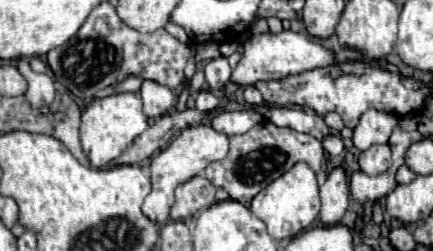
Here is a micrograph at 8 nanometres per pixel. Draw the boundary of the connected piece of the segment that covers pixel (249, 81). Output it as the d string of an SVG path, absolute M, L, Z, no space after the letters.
M281 31L281 33L257 33L249 37L245 43L243 57L239 65L233 69L231 81L235 85L255 85L257 81L271 81L271 79L283 79L287 75L297 75L321 65L331 65L335 57L319 43L309 41L309 37L295 33L295 31Z

